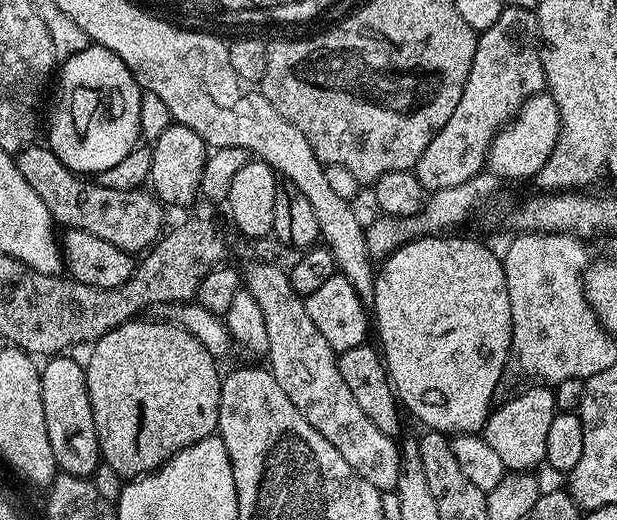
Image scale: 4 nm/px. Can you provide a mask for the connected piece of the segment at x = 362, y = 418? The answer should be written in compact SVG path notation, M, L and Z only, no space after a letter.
M249 258L249 263L242 267L243 286L258 301L258 305L266 317L266 333L268 334L267 366L272 375L286 389L286 397L294 401L298 413L310 421L342 453L346 465L358 473L374 489L382 493L395 492L400 480L400 447L393 436L382 433L366 413L362 413L362 405L358 405L358 397L350 393L346 381L342 381L342 373L338 373L337 352L326 345L326 337L318 333L314 321L310 321L310 313L306 313L304 299L294 289L288 279L288 272L274 265L266 265L261 259Z

